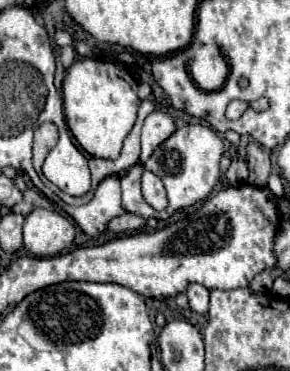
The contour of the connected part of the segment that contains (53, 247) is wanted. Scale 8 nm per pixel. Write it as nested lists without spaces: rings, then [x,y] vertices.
[[[36,208],[24,224],[24,246],[34,256],[56,256],[74,242],[74,224],[56,210]]]

